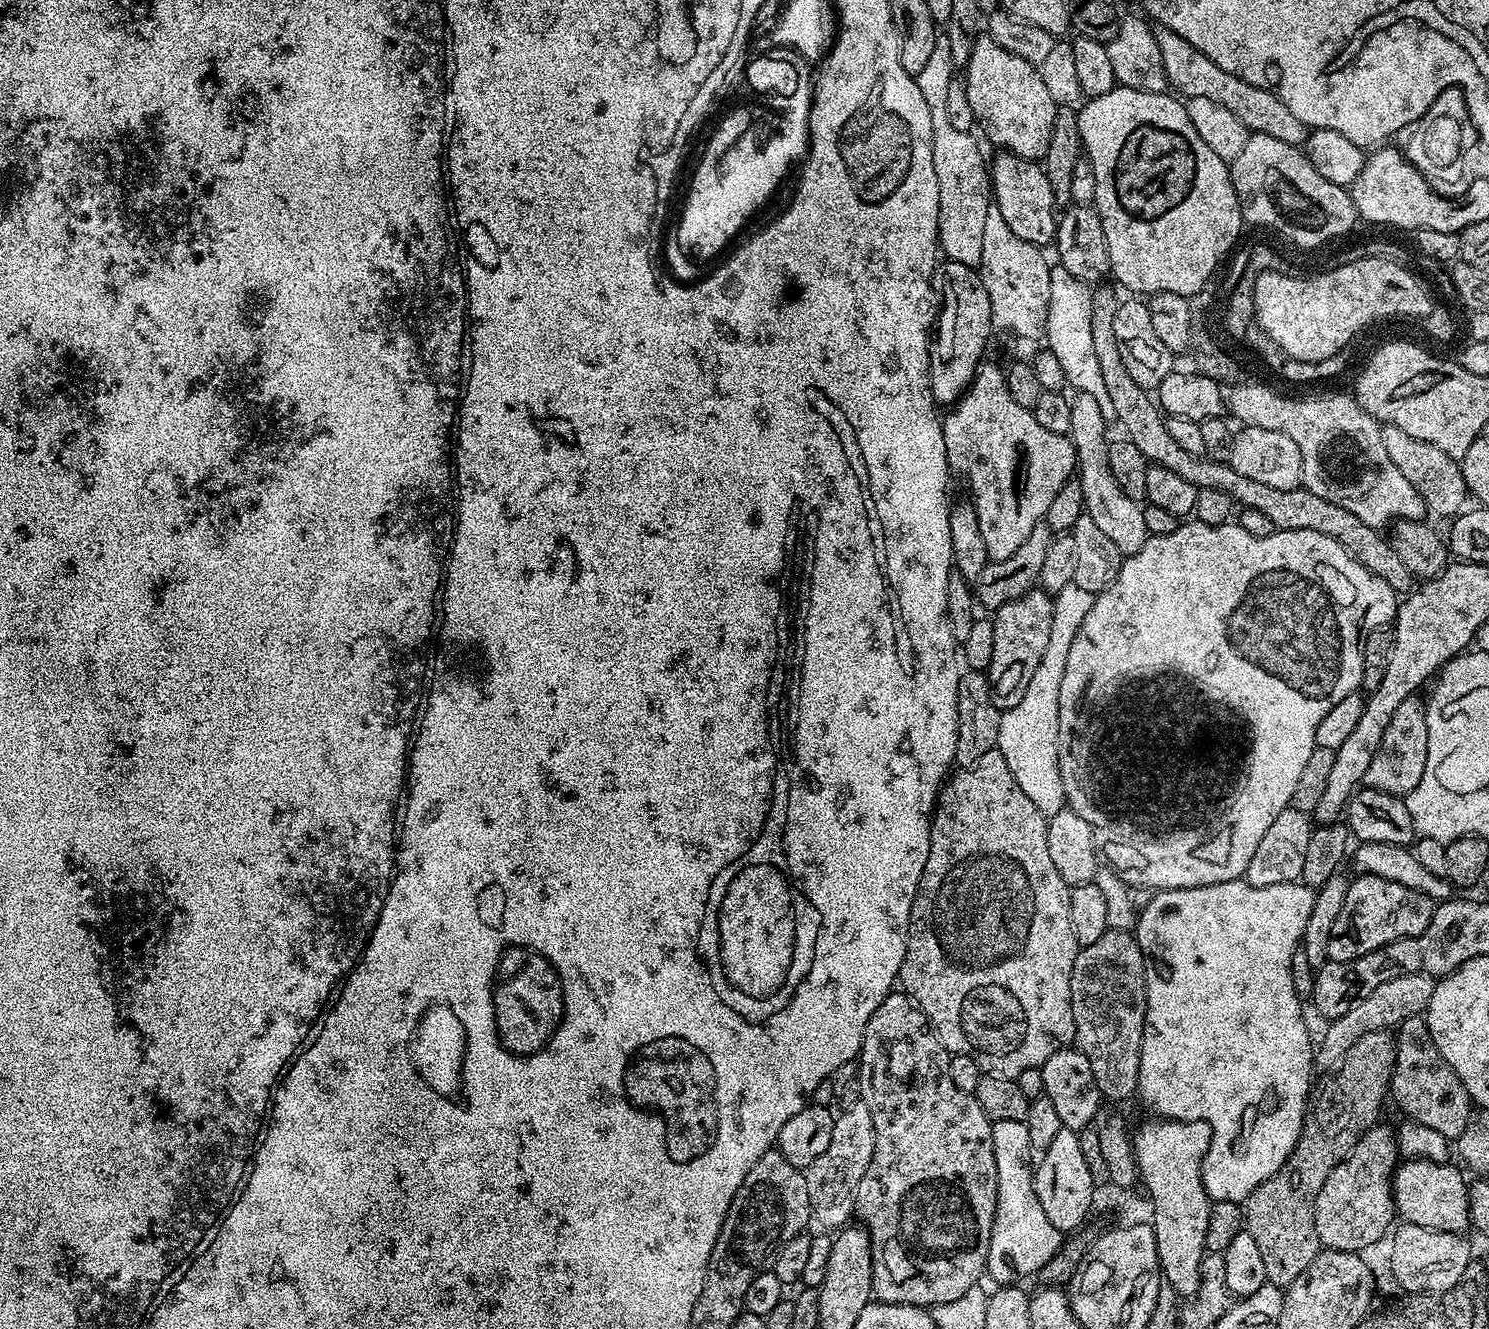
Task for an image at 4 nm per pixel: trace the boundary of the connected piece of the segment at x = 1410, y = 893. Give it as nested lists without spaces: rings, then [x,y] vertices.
[[[1363,874],[1355,878],[1346,890],[1346,903],[1338,913],[1338,922],[1330,930],[1329,960],[1350,962],[1362,958],[1362,954],[1370,954],[1390,942],[1422,934],[1430,926],[1436,904],[1426,894],[1386,878]]]

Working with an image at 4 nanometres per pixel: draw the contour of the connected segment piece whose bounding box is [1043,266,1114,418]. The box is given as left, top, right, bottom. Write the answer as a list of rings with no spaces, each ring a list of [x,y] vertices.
[[[1053,267],[1050,274],[1050,310],[1046,314],[1043,339],[1048,340],[1047,351],[1052,352],[1058,362],[1062,362],[1065,381],[1071,387],[1073,384],[1076,392],[1090,394],[1090,398],[1098,402],[1104,417],[1112,418],[1114,406],[1102,379],[1102,369],[1098,367],[1098,357],[1094,354],[1094,337],[1090,330],[1092,293],[1093,289],[1088,282],[1079,280],[1062,267]]]

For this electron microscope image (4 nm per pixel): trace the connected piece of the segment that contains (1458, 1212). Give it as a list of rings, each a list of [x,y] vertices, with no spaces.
[[[1404,1160],[1392,1178],[1392,1197],[1396,1203],[1396,1216],[1405,1224],[1426,1226],[1430,1230],[1467,1233],[1470,1228],[1469,1181],[1449,1162]]]

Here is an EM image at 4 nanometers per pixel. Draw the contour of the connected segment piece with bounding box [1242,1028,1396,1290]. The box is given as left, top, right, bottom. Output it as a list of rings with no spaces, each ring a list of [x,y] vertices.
[[[1379,1028],[1373,1032],[1362,1034],[1350,1050],[1340,1059],[1332,1081],[1320,1092],[1320,1104],[1324,1108],[1305,1111],[1304,1125],[1300,1131],[1298,1142],[1280,1171],[1275,1172],[1266,1182],[1262,1182],[1243,1201],[1244,1228],[1254,1238],[1258,1251],[1262,1253],[1262,1262],[1266,1266],[1266,1281],[1276,1284],[1285,1290],[1294,1282],[1294,1278],[1302,1274],[1310,1262],[1321,1252],[1322,1245],[1318,1238],[1318,1230],[1314,1226],[1314,1202],[1318,1198],[1318,1190],[1322,1190],[1326,1178],[1330,1178],[1330,1170],[1338,1166],[1350,1154],[1350,1150],[1359,1140],[1362,1133],[1367,1132],[1381,1119],[1380,1107],[1389,1095],[1394,1074],[1394,1058],[1396,1057],[1396,1037],[1391,1031]]]

